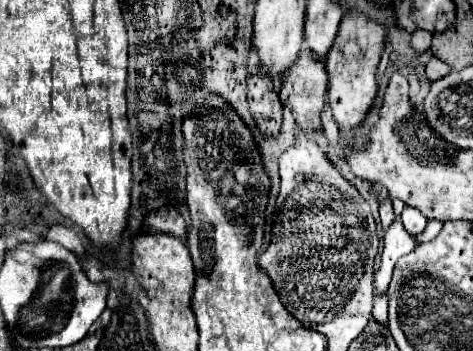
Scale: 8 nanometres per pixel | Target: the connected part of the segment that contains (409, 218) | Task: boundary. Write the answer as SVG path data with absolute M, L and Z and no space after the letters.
M405 208L401 218L403 218L403 226L409 234L419 234L427 226L427 218L417 208Z

